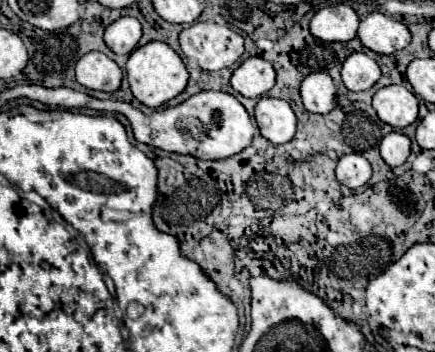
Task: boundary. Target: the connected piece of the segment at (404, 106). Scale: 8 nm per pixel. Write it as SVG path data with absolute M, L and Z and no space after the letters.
M387 85L373 95L373 107L383 123L403 129L417 119L419 99L403 85Z

